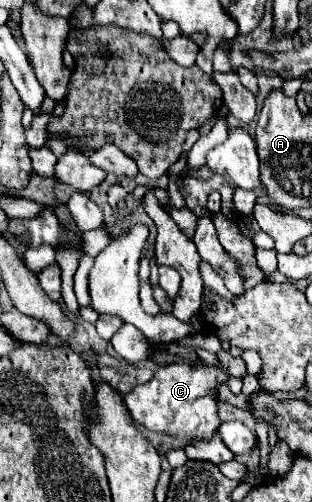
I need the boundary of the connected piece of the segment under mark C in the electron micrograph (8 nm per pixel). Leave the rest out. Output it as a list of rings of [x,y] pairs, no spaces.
[[[228,351],[218,353],[218,365],[192,365],[190,361],[160,365],[148,383],[136,385],[130,393],[124,393],[124,405],[132,419],[150,431],[178,439],[210,441],[220,427],[216,387],[226,383],[230,377],[244,379],[246,363],[242,357],[232,357]]]

